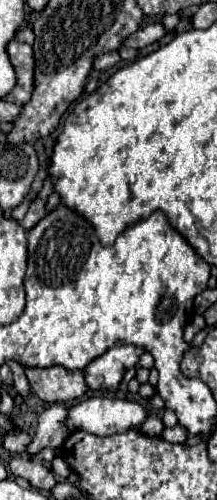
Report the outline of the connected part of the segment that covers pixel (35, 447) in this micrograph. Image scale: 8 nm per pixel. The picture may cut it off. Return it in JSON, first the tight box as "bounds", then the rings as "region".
{"bounds":[27,406,69,456],"region":[[[49,406],[41,416],[39,416],[39,426],[37,432],[27,446],[27,454],[35,456],[41,452],[45,446],[49,448],[61,448],[63,440],[69,436],[67,428],[63,426],[63,420],[67,418],[67,408],[65,406]]]}

